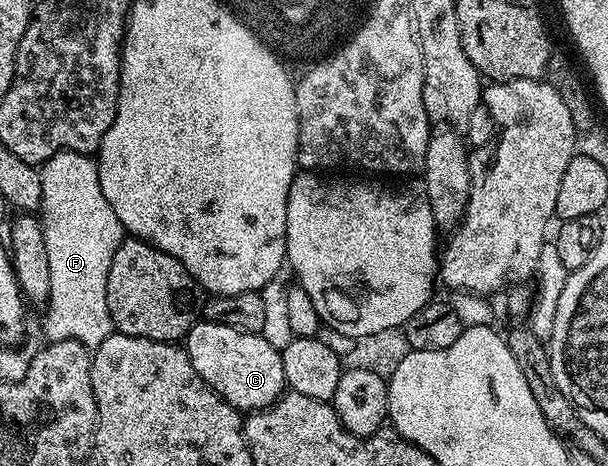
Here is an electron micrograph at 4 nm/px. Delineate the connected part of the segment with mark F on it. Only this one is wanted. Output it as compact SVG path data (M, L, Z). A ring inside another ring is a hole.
M59 152L42 165L41 223L49 250L49 298L43 332L48 341L76 340L94 350L113 331L107 305L109 266L125 232L101 194L98 163L81 152Z

